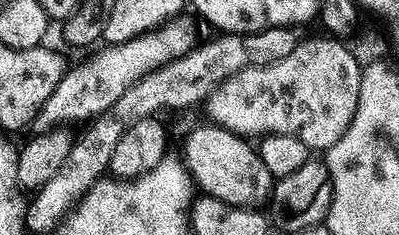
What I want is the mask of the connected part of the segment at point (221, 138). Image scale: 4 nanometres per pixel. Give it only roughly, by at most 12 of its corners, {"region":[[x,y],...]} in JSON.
{"region":[[205,122],[185,140],[194,185],[240,208],[275,178],[248,139]]}

